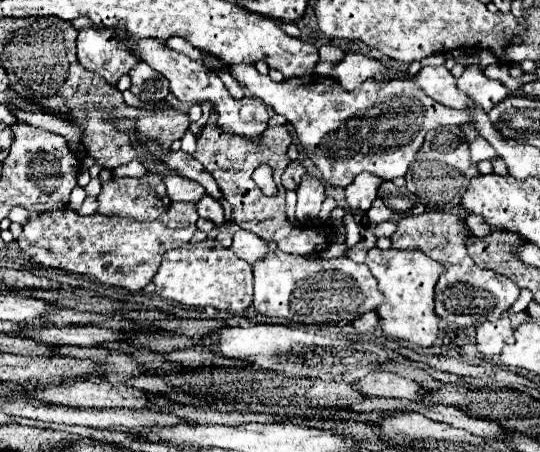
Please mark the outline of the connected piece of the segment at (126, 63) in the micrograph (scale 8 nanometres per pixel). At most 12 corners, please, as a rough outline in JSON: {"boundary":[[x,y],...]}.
{"boundary":[[82,28],[78,60],[112,86],[138,64],[110,28]]}

